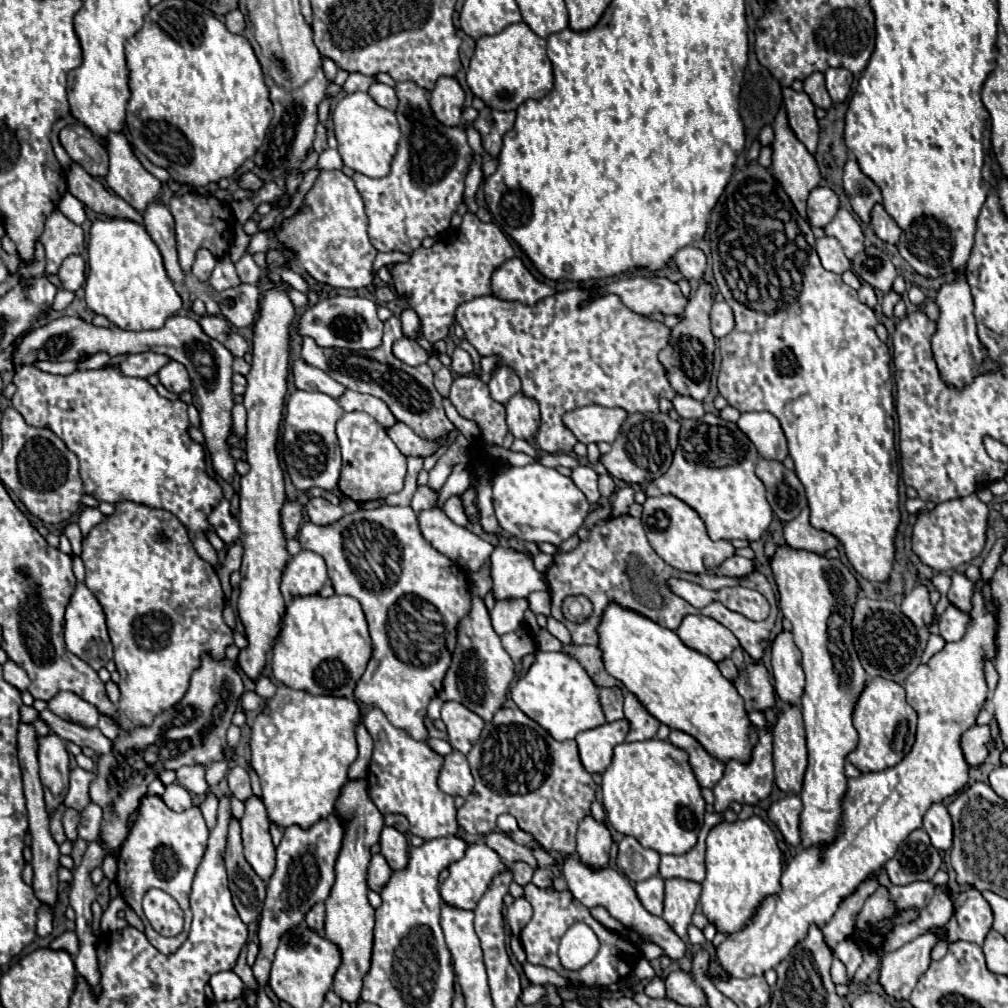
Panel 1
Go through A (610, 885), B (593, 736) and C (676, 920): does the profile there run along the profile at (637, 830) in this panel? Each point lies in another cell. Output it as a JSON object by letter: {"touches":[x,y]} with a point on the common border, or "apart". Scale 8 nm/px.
{"A":"apart","B":{"touches":[612,756]},"C":"apart"}

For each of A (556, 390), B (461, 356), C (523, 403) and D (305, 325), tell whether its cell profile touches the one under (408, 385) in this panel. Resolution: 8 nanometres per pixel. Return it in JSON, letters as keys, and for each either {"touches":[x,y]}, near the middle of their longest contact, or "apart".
{"A":"apart","B":"apart","C":"apart","D":{"touches":[347,347]}}

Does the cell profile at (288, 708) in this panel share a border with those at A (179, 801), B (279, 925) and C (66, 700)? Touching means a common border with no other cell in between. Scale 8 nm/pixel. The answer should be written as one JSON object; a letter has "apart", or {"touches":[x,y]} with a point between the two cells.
{"A":"apart","B":{"touches":[310,826]},"C":"apart"}

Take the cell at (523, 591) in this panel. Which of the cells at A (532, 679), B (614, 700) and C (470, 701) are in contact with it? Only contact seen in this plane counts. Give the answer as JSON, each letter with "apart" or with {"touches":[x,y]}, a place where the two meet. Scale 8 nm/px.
{"A":"apart","B":"apart","C":{"touches":[490,575]}}

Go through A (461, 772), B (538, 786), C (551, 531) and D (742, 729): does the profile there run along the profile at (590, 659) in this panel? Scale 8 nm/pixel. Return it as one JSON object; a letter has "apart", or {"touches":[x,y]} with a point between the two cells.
{"A":"apart","B":"apart","C":"apart","D":{"touches":[605,667]}}

